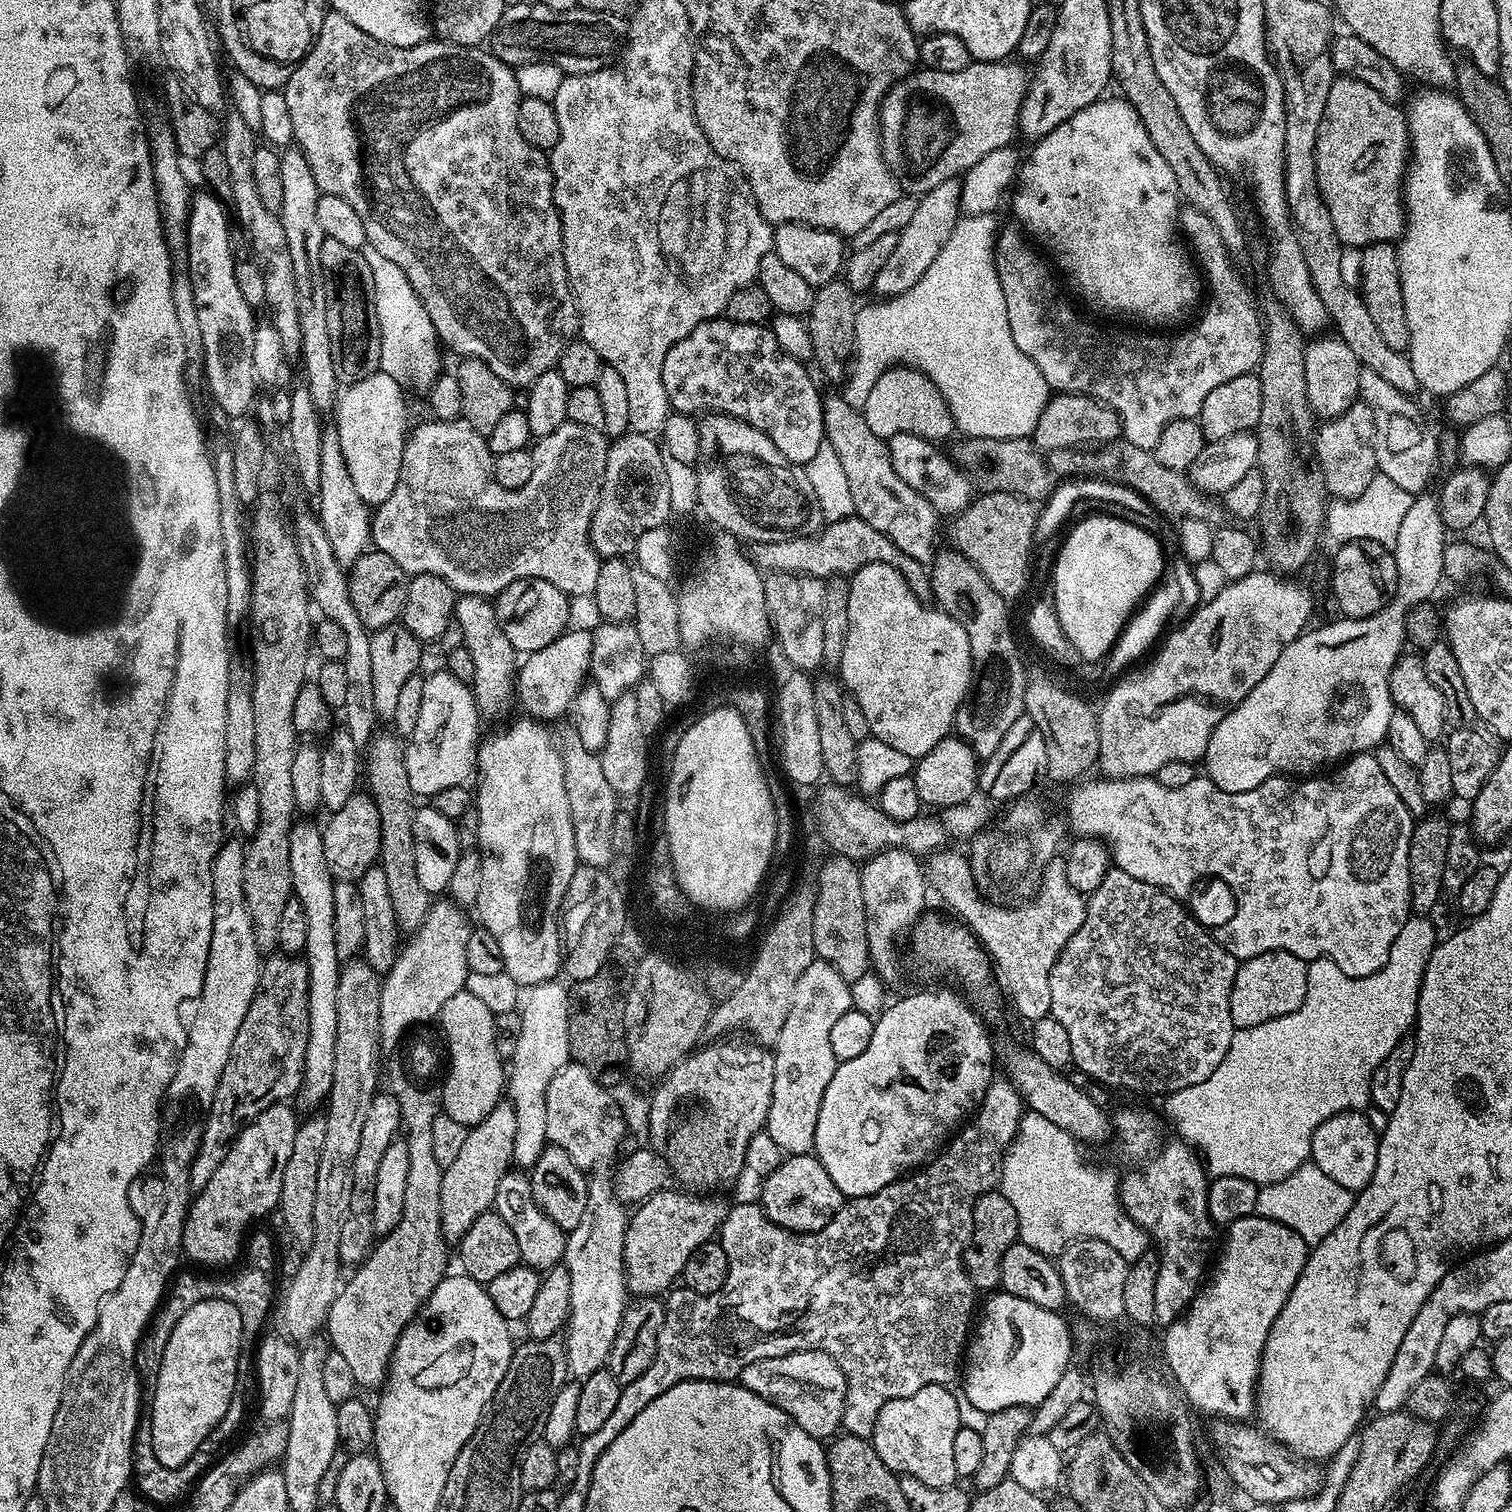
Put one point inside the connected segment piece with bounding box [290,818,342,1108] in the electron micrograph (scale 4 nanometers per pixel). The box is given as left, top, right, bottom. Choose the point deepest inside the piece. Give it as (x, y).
(312, 883)

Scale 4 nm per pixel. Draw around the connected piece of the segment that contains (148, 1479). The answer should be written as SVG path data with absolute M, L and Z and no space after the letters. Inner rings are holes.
M236 1400L236 1408L226 1410L222 1422L218 1422L215 1430L208 1435L206 1447L200 1448L189 1460L182 1462L182 1466L177 1468L162 1466L162 1462L158 1462L158 1458L154 1458L154 1450L152 1449L152 1417L148 1414L141 1415L140 1419L136 1421L136 1439L132 1446L132 1480L134 1481L134 1488L136 1484L137 1490L135 1489L135 1491L141 1497L144 1495L146 1499L153 1500L156 1504L168 1504L171 1500L178 1499L184 1491L187 1493L213 1463L214 1456L211 1456L208 1451L217 1451L216 1453L219 1453L221 1451L219 1448L239 1430L245 1414L246 1400Z

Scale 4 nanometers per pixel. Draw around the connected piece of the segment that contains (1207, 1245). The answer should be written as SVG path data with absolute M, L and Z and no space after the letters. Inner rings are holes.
M1124 1108L1111 1117L1110 1124L1129 1162L1137 1164L1133 1172L1123 1173L1120 1205L1132 1221L1148 1233L1149 1241L1159 1255L1154 1321L1157 1325L1167 1326L1188 1311L1202 1287L1210 1268L1208 1255L1212 1252L1214 1225L1208 1213L1210 1177L1201 1157L1192 1145L1179 1139L1172 1138L1169 1144L1164 1144L1161 1117L1157 1116L1140 1108Z

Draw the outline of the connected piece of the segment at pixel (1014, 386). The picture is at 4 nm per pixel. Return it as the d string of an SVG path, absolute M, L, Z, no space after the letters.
M992 214L961 215L954 226L954 234L950 234L930 270L926 270L926 274L922 274L906 294L877 299L877 304L868 304L865 308L863 305L857 311L854 359L842 384L842 397L847 404L857 410L863 409L874 382L882 373L887 368L903 366L926 374L926 378L938 386L942 398L946 398L957 433L995 440L1028 438L1035 433L1038 418L1042 418L1042 410L1050 399L1050 389L1046 378L1042 378L1042 370L1038 370L1038 366L1034 366L1034 362L1014 346L1014 338L1010 334L1006 298L1002 294L994 262L998 231L996 218Z

